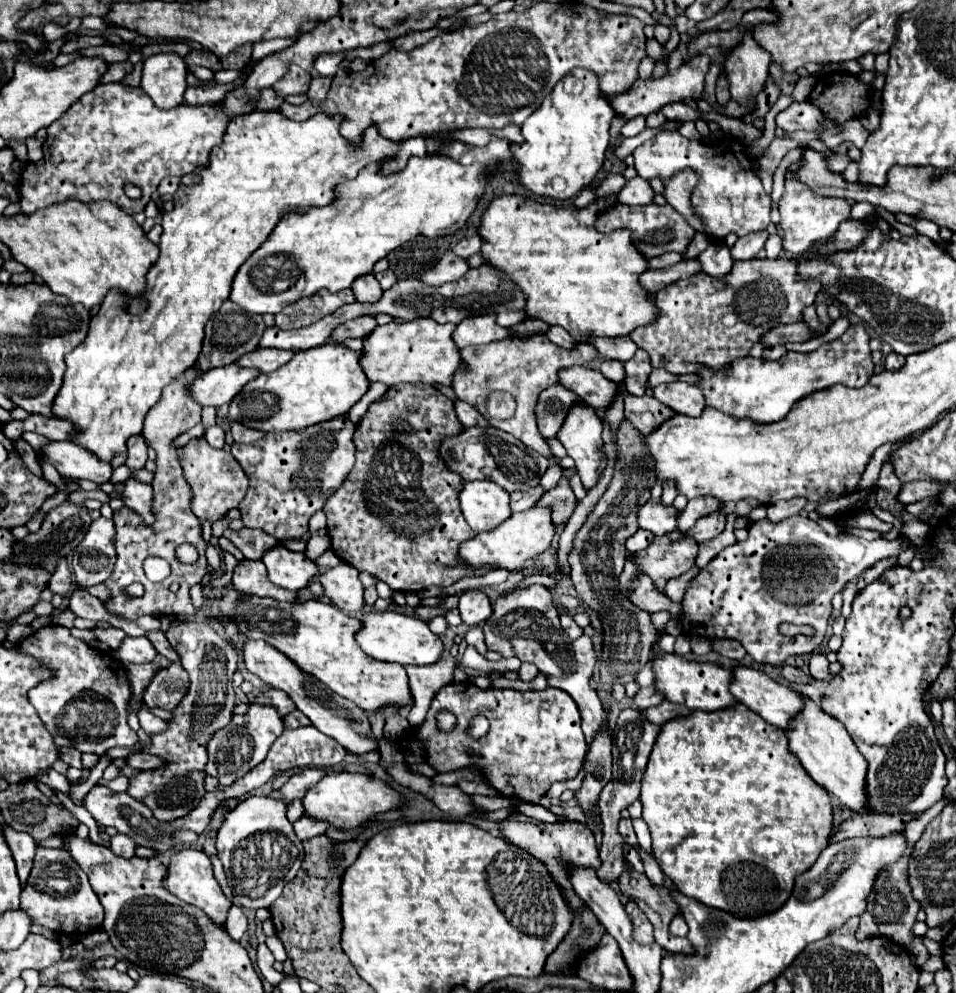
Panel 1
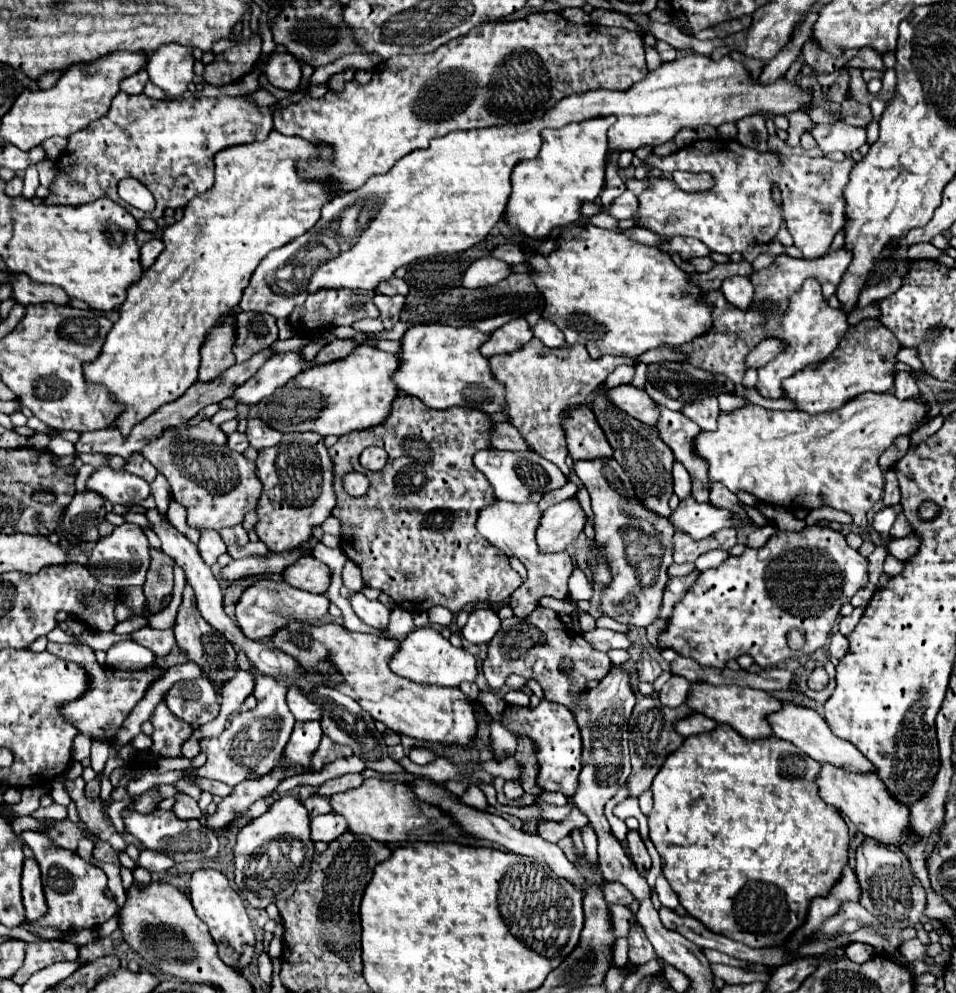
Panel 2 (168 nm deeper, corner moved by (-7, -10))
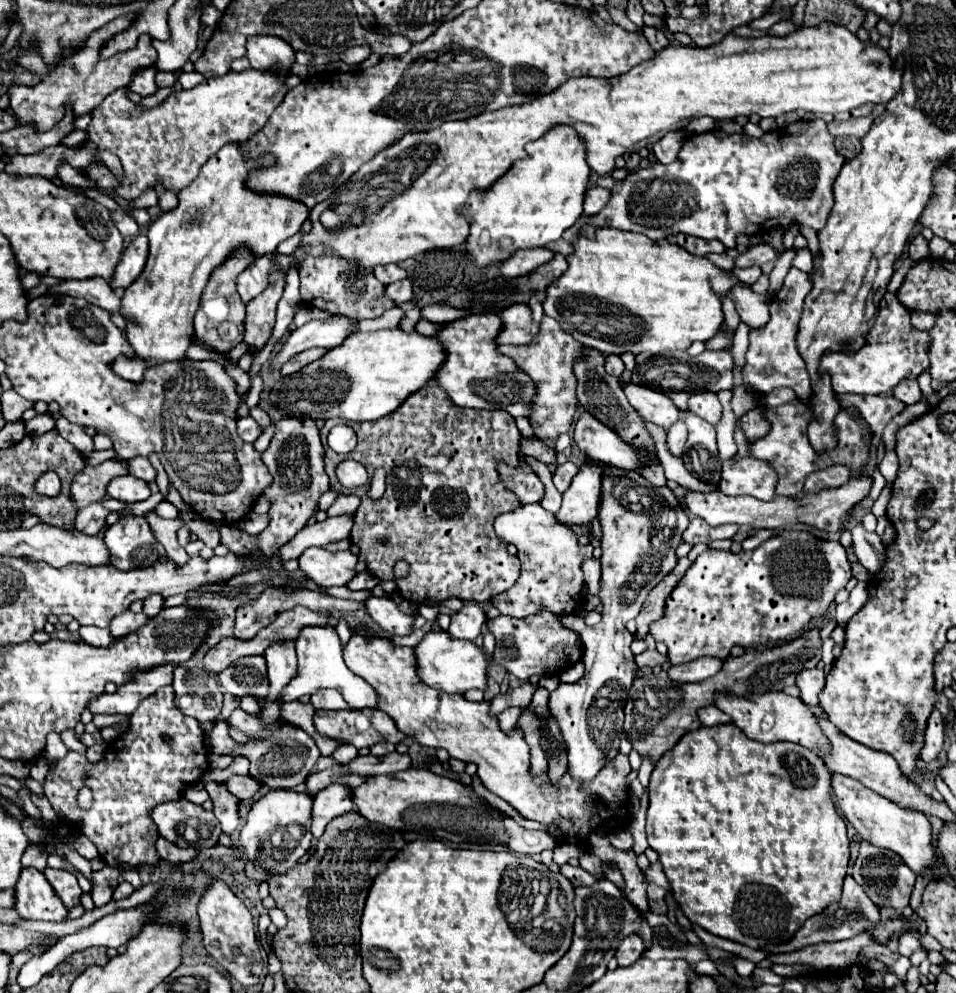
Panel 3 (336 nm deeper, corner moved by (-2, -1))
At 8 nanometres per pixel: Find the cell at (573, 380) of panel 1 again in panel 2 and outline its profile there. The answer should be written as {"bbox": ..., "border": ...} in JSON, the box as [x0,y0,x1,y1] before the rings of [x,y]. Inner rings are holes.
{"bbox":[607,385,659,425],"border":[[[621,385],[617,389],[609,389],[607,395],[609,399],[613,399],[613,405],[621,407],[631,417],[647,425],[657,425],[659,407],[657,403],[653,403],[653,399],[647,395],[645,389],[637,389],[633,385]]]}

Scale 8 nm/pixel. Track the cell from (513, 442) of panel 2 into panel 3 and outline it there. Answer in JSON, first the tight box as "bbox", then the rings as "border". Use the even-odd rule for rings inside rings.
{"bbox":[520,438,556,464],"border":[[[520,438],[520,454],[532,456],[544,464],[556,464],[556,452],[546,442],[540,442],[538,438]]]}

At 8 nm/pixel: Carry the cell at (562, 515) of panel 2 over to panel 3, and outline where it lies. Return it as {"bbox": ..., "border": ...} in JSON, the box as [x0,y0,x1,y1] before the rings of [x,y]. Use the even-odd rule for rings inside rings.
{"bbox":[554,466,604,526],"border":[[[582,466],[570,488],[562,494],[562,506],[554,518],[566,526],[586,526],[598,514],[600,480],[604,468]]]}

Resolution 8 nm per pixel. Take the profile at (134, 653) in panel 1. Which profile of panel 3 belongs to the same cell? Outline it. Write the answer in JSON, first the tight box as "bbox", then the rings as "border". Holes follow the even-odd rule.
{"bbox":[78,626,116,648],"border":[[[82,626],[78,630],[80,638],[90,644],[90,646],[98,646],[98,648],[108,648],[112,646],[112,642],[116,642],[116,638],[112,638],[112,634],[104,628],[96,628],[96,626]]]}

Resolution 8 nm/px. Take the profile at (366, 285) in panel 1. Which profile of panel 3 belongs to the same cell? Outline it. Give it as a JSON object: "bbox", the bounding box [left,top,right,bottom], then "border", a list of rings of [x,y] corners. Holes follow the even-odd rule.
{"bbox":[386,278,412,304],"border":[[[408,278],[400,280],[400,282],[392,282],[386,286],[386,294],[388,294],[388,298],[392,298],[392,302],[404,304],[412,298],[412,282]]]}

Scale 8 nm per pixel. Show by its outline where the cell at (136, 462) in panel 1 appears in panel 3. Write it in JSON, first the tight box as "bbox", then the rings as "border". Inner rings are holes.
{"bbox":[126,456,156,482],"border":[[[136,456],[132,460],[126,460],[126,464],[128,464],[130,474],[134,474],[134,476],[146,480],[146,482],[152,482],[156,478],[156,470],[152,468],[150,460],[144,458],[144,456]]]}

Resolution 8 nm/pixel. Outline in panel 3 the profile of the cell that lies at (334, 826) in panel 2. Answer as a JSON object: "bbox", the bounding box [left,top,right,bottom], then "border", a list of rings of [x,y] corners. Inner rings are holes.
{"bbox":[312,784,354,838],"border":[[[332,784],[324,790],[320,790],[314,796],[314,808],[312,808],[312,834],[314,838],[320,838],[326,830],[326,826],[346,814],[352,812],[354,804],[350,800],[350,788],[342,784]]]}

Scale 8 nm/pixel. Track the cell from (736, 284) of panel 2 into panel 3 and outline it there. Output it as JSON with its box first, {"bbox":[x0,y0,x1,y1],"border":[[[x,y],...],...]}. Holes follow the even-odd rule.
{"bbox":[730,282,768,328],"border":[[[738,282],[730,290],[730,300],[736,304],[736,310],[740,314],[740,320],[746,322],[750,328],[760,328],[768,322],[768,296],[756,294],[750,286]]]}

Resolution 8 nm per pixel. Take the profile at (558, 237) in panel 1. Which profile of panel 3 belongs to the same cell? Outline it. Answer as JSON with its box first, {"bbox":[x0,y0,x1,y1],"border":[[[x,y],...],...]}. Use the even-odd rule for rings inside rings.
{"bbox":[544,228,738,354],"border":[[[596,228],[596,238],[590,240],[586,236],[578,236],[572,244],[574,252],[566,256],[568,268],[556,280],[556,284],[548,286],[544,300],[544,314],[560,322],[562,330],[572,334],[578,342],[588,348],[602,350],[608,354],[622,354],[624,340],[612,338],[606,334],[606,318],[610,318],[610,306],[616,306],[620,314],[630,314],[642,326],[642,332],[630,348],[634,354],[650,352],[660,354],[664,350],[686,350],[694,340],[712,338],[724,322],[720,296],[728,294],[728,290],[738,282],[734,274],[722,272],[710,260],[702,256],[692,256],[678,244],[670,244],[668,240],[650,240],[638,232],[624,232],[616,228]]]}

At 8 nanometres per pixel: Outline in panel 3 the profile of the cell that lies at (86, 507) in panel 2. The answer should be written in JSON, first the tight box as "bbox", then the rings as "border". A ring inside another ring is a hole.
{"bbox":[72,460,128,508],"border":[[[106,460],[100,466],[86,466],[80,474],[76,474],[72,482],[72,502],[74,506],[86,508],[106,498],[106,484],[118,476],[126,474],[128,468],[122,460]]]}

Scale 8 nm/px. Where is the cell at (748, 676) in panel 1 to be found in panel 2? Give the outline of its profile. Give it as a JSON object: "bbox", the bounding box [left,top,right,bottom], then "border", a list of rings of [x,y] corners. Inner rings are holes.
{"bbox":[769,703,877,773],"border":[[[783,703],[781,711],[769,715],[769,723],[779,739],[785,739],[785,741],[797,745],[801,751],[805,751],[811,759],[815,759],[819,763],[831,763],[831,765],[841,767],[843,771],[849,771],[849,773],[875,773],[877,771],[875,765],[869,759],[865,759],[865,755],[855,745],[833,735],[829,725],[825,723],[825,719],[821,715],[817,715],[813,709]]]}

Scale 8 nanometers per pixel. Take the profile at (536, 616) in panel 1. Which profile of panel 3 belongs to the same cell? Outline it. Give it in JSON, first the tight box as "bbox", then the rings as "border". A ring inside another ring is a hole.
{"bbox":[488,610,582,680],"border":[[[540,610],[538,614],[526,618],[510,618],[498,616],[488,620],[488,630],[496,638],[496,650],[492,654],[492,662],[504,666],[510,674],[520,680],[528,680],[532,674],[538,676],[558,676],[568,670],[576,662],[582,660],[582,642],[578,634],[560,624],[550,610]]]}

